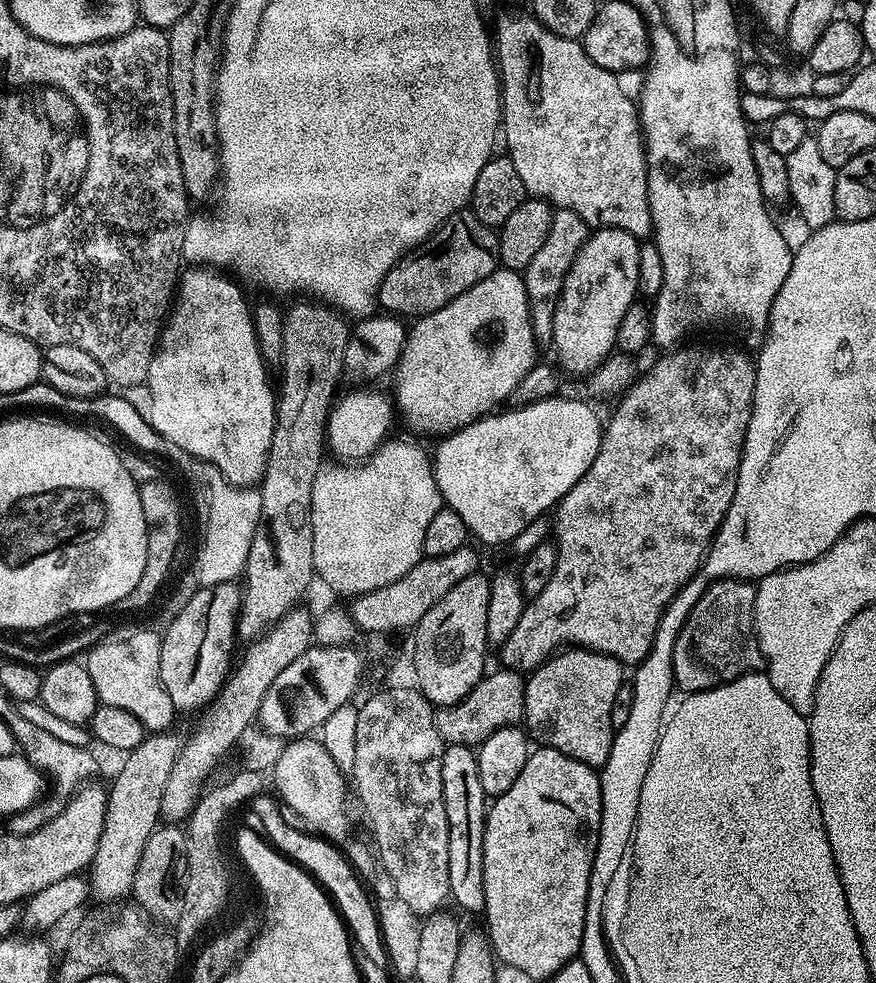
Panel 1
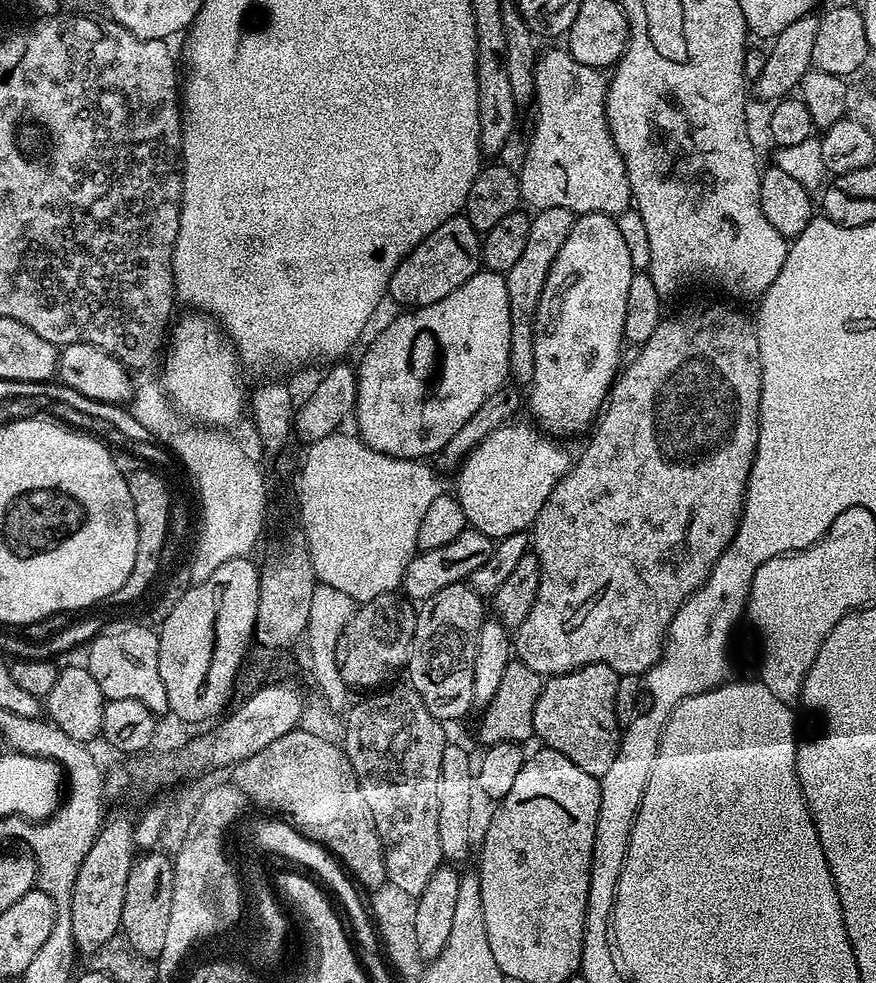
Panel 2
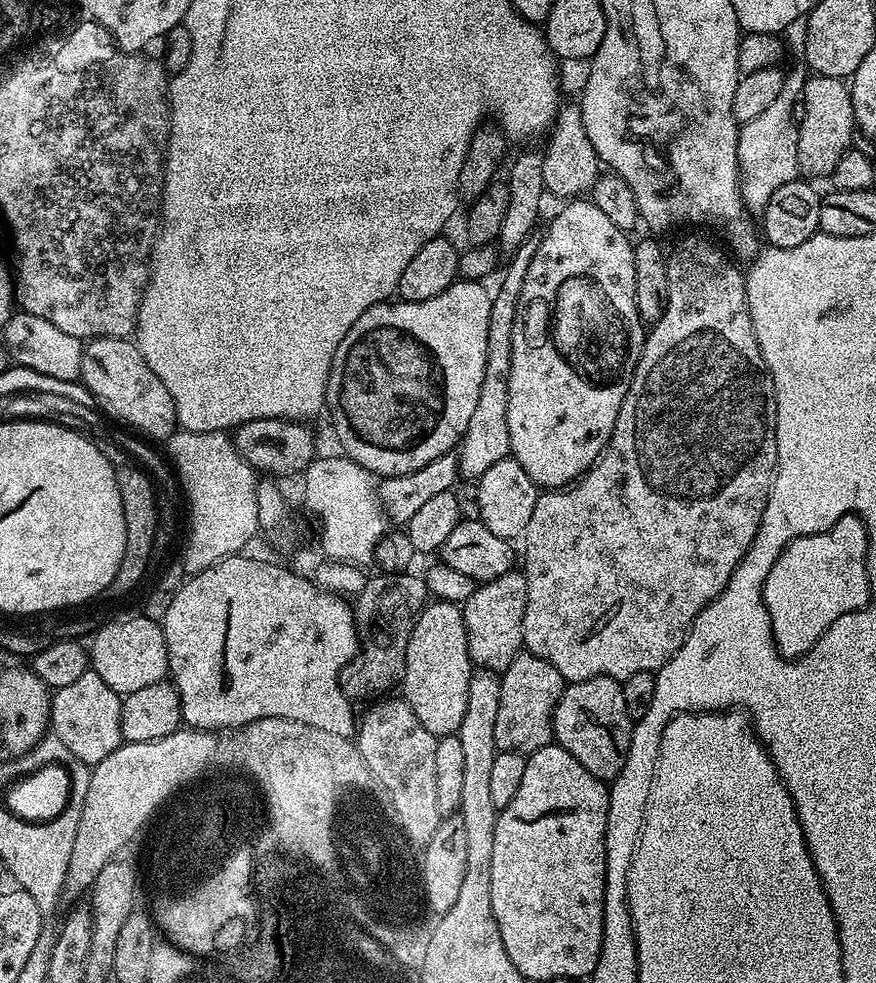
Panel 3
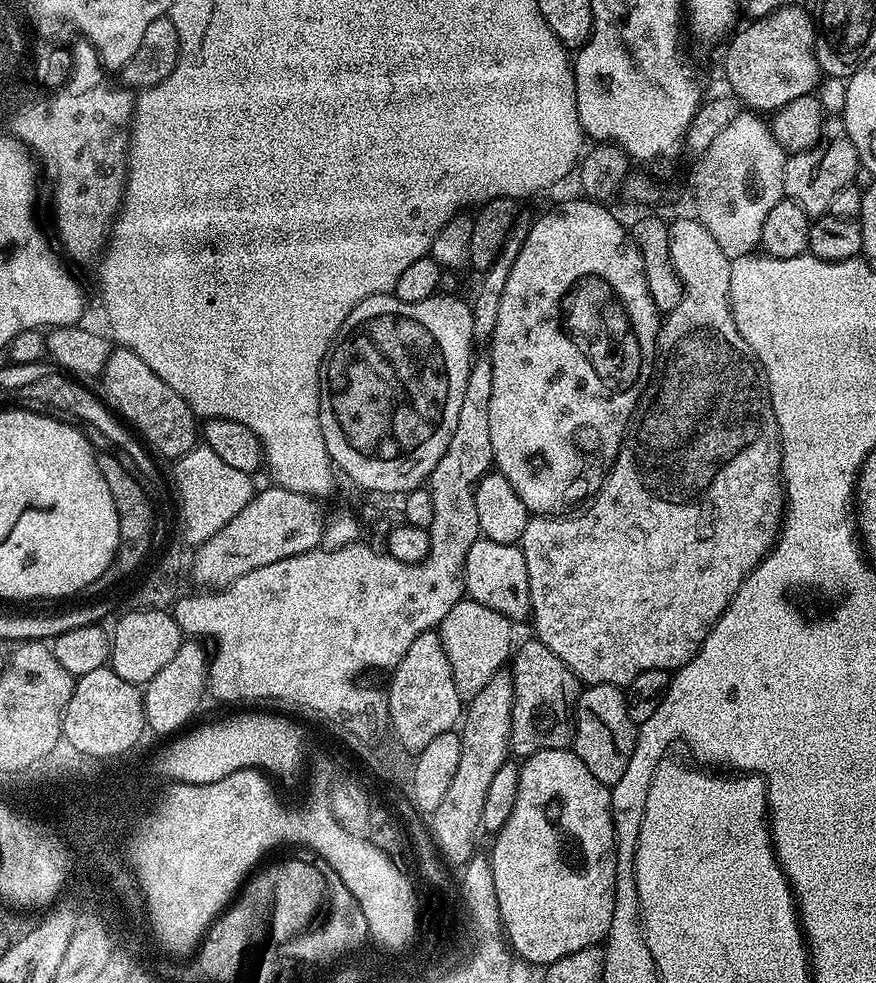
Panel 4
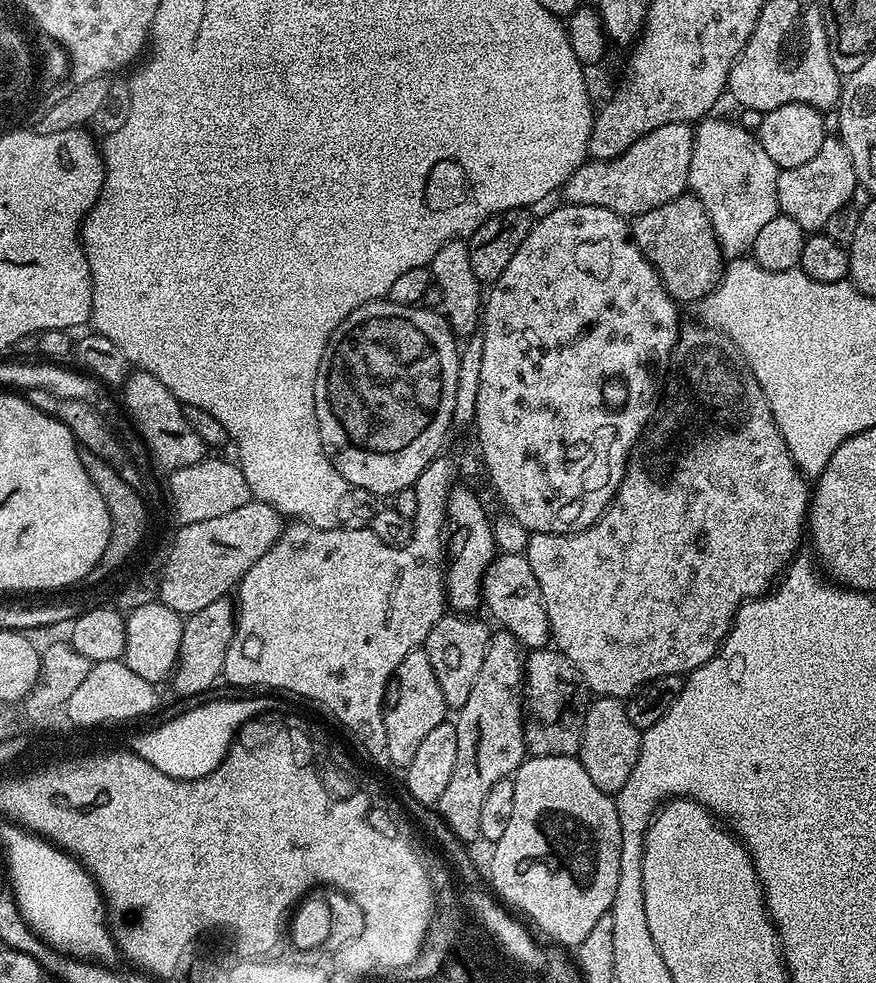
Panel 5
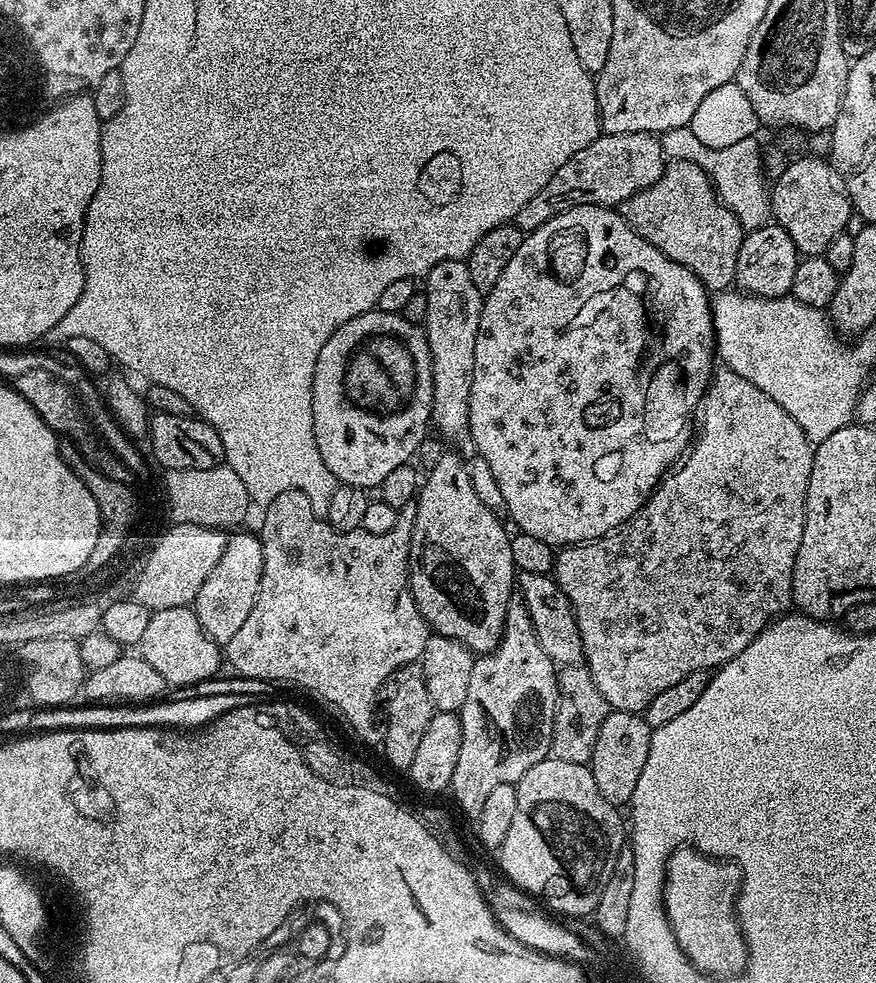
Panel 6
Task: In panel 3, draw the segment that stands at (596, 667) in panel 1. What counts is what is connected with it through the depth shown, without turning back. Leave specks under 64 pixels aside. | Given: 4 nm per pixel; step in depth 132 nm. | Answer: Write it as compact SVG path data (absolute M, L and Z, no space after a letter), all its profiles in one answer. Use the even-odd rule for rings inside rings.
M595 676L565 687L552 715L552 735L555 743L574 754L594 778L611 782L626 766L633 723L624 705L623 683L609 676Z

